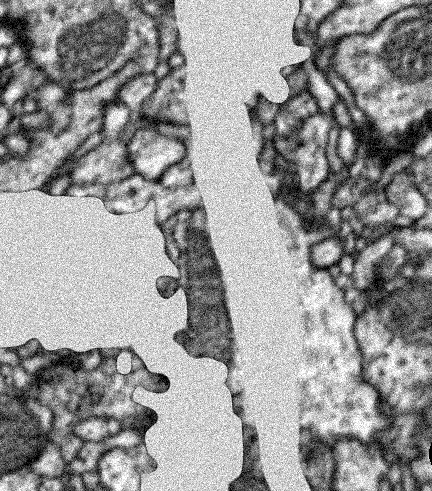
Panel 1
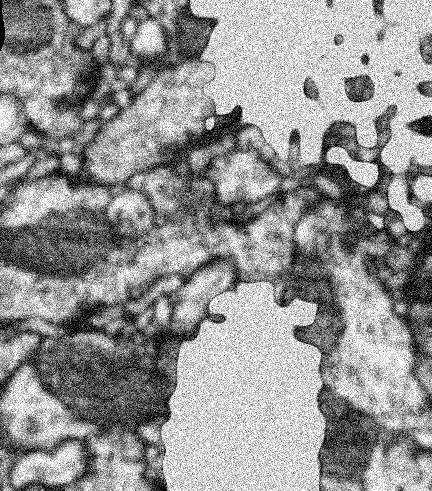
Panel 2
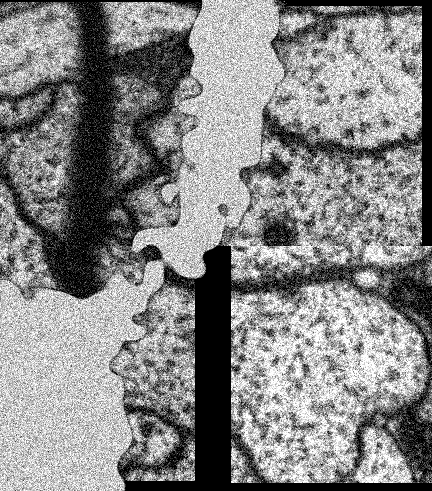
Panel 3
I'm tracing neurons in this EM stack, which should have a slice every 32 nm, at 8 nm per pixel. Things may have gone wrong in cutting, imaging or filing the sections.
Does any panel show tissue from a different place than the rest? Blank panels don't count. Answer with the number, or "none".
3

